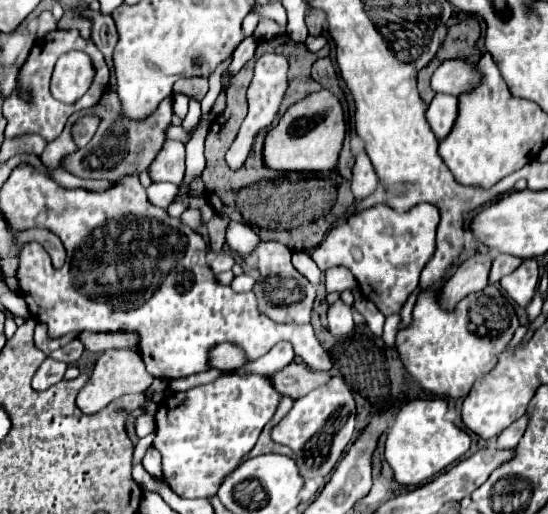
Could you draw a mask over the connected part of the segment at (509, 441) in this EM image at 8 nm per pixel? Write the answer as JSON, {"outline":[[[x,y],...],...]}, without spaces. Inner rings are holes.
{"outline":[[[523,415],[521,419],[517,419],[513,423],[513,427],[507,427],[499,437],[497,437],[497,443],[495,443],[495,449],[513,449],[519,439],[523,437],[523,431],[527,427],[527,417]]]}

